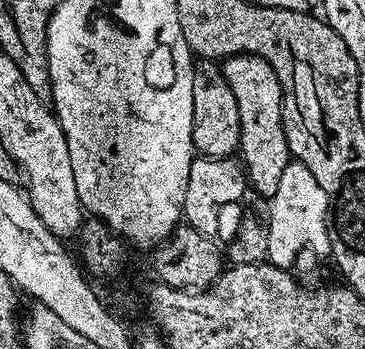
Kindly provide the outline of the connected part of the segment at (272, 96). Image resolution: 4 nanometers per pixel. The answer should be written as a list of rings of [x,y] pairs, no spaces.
[[[245,54],[230,56],[222,64],[224,77],[234,94],[234,102],[238,102],[240,115],[240,146],[239,159],[242,161],[246,173],[247,183],[264,198],[278,194],[278,182],[282,182],[282,170],[290,162],[290,153],[282,110],[284,109],[284,95],[282,86],[278,82],[278,74],[262,56]]]

